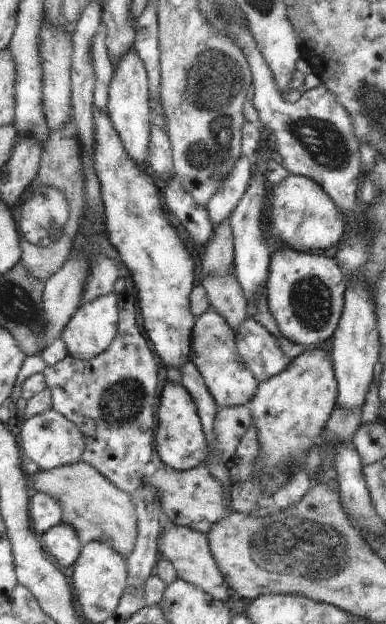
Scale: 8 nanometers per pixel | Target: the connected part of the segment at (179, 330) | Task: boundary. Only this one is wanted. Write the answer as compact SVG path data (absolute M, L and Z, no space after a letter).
M95 105L97 124L97 155L96 168L100 177L106 212L105 221L111 243L118 251L120 263L124 266L127 276L134 279L137 284L138 300L141 303L142 326L149 335L162 362L167 368L179 370L186 363L189 363L192 348L192 331L196 316L191 311L189 301L192 289L194 288L195 263L190 257L182 240L176 235L175 229L168 225L168 221L162 215L162 207L158 201L158 191L152 183L152 177L148 173L139 171L130 160L128 153L121 143L120 137L114 128L113 119L106 112L102 112Z

